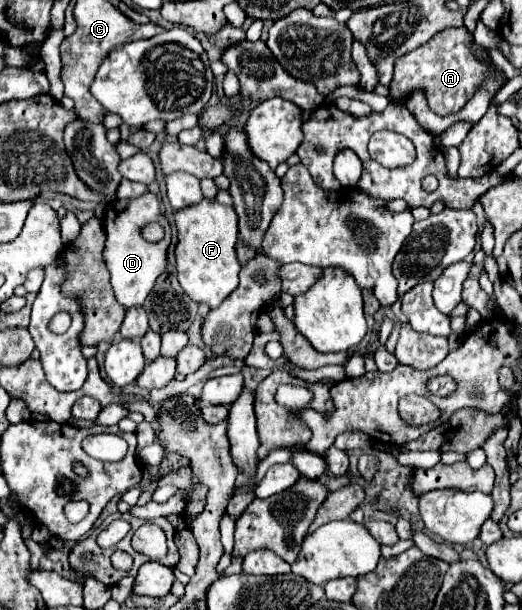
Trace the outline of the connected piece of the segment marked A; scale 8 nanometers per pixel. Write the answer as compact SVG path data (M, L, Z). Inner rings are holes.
M466 27L444 29L436 33L432 41L424 43L420 49L414 49L412 53L400 57L400 61L396 61L394 67L390 99L402 101L410 95L412 89L418 87L426 93L430 109L438 115L448 115L450 111L456 111L456 107L464 107L486 75L484 65L468 51L470 43L472 35L466 31Z

